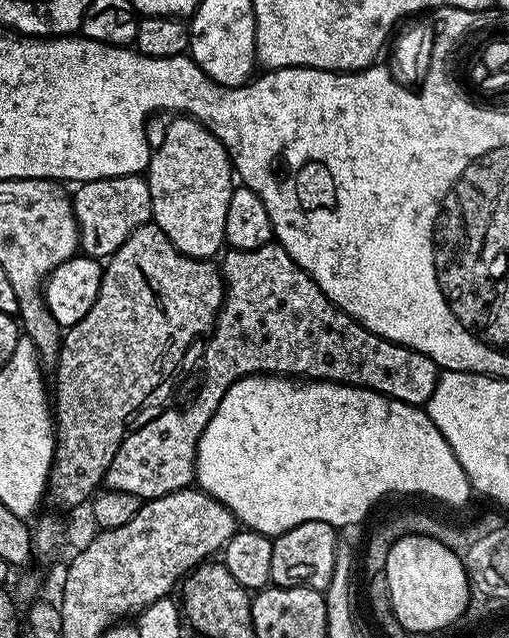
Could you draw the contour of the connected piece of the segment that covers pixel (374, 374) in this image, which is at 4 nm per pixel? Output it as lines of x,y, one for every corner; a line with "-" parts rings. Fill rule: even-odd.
278,242
266,244
257,250
231,250
226,254
228,256
224,255
221,263
225,285
223,305
219,307
219,316
215,319
215,327
206,341
207,349
203,352
203,381
191,404
184,408
164,407
123,439
107,471
105,484
110,490
121,490
146,502
192,487
195,455
201,434
205,426
209,426
209,418
213,418
221,398
225,398
225,390
229,390
229,386
233,386
233,382
237,382
241,376
274,374
308,380
333,380
336,384
356,384
358,388
371,388
392,400
403,400
416,406
426,405
437,386
441,370
429,357
373,334
349,314
345,314
319,289
310,274
301,270
293,258
289,258

